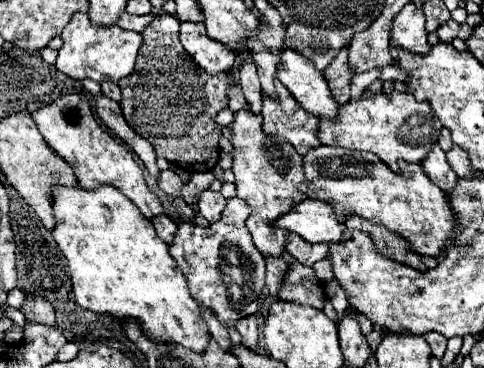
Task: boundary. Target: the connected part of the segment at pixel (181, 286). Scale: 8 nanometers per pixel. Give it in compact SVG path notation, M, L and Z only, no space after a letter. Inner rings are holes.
M56 186L52 188L52 210L56 226L52 236L68 260L72 288L76 304L92 312L104 312L118 320L138 318L144 332L154 340L172 340L194 352L202 352L208 344L208 326L200 316L196 300L192 300L186 278L176 266L176 260L168 254L168 244L164 244L152 226L152 222L116 188L100 186L86 190L80 186Z

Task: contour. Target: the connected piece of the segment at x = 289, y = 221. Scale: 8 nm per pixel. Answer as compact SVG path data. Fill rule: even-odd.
M304 200L296 204L276 222L276 226L296 232L308 242L340 242L346 228L340 220L336 220L332 206L320 200Z

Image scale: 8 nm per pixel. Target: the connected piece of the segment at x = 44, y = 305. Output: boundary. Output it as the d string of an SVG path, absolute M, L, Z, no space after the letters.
M26 298L26 302L22 304L20 308L26 318L30 322L36 322L36 324L44 324L44 326L56 326L56 318L54 318L54 308L50 302L42 300L42 298Z

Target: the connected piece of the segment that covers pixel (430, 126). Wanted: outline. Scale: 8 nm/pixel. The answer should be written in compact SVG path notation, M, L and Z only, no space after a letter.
M392 92L390 96L386 94L376 94L376 96L362 96L360 100L350 100L348 104L340 106L340 116L336 122L330 120L320 120L320 130L318 130L318 138L322 144L326 146L342 146L348 150L366 150L366 152L374 152L384 164L388 164L392 168L392 172L400 172L400 168L396 168L396 162L402 158L406 162L412 164L422 164L424 158L428 156L428 152L432 150L432 146L438 142L440 136L440 120L438 116L432 112L428 102L418 102L412 94L408 92Z

